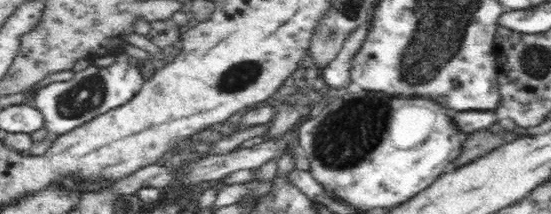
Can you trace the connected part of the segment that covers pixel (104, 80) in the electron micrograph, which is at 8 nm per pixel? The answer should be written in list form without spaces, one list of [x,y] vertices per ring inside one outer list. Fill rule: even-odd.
[[[120,52],[115,59],[115,62],[108,67],[88,66],[82,71],[74,73],[74,76],[69,81],[60,81],[50,83],[34,93],[34,107],[43,115],[44,128],[52,133],[63,134],[72,131],[75,127],[84,125],[87,121],[94,119],[97,115],[102,115],[112,108],[125,104],[136,96],[144,83],[142,73],[136,66],[130,64],[128,55]]]

